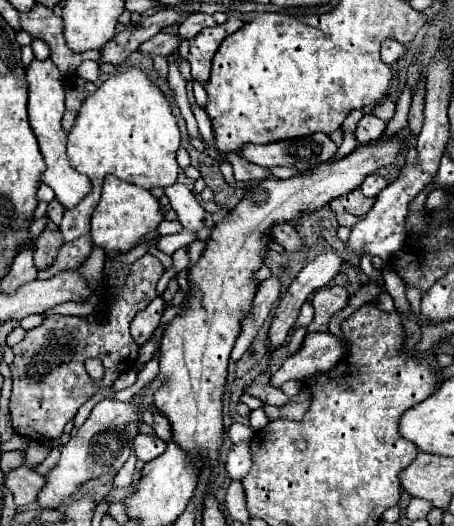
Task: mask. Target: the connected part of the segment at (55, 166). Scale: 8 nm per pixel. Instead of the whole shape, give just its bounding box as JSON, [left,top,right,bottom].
[27,60,91,208]

